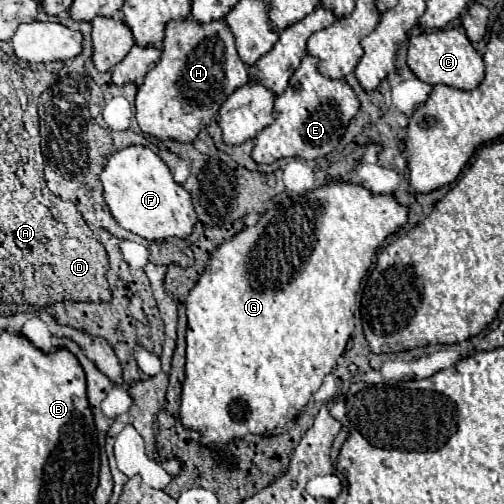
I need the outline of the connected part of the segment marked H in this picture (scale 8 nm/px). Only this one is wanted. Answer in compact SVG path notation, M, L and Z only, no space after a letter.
M224 20L208 22L204 26L196 26L196 22L168 22L166 26L166 38L160 46L162 56L156 68L152 68L136 92L134 102L134 114L138 120L138 126L144 134L156 138L156 140L178 140L178 142L192 142L202 128L206 128L214 116L218 114L222 102L240 86L248 82L248 66L240 62L240 56L236 54L232 32L224 26Z

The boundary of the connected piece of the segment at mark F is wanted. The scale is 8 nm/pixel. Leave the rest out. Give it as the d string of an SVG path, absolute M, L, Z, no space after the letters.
M130 146L108 158L100 174L104 202L114 220L148 242L164 242L168 238L186 240L196 224L196 212L190 194L174 182L168 166L148 148Z

